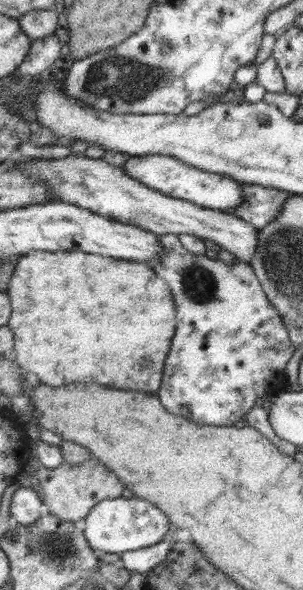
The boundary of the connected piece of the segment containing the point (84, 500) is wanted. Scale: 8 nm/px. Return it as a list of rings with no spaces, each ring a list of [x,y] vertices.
[[[92,458],[80,464],[64,462],[56,468],[48,469],[48,474],[40,478],[41,495],[50,514],[70,523],[85,519],[91,510],[103,500],[118,498],[127,486],[112,469],[101,460]]]

